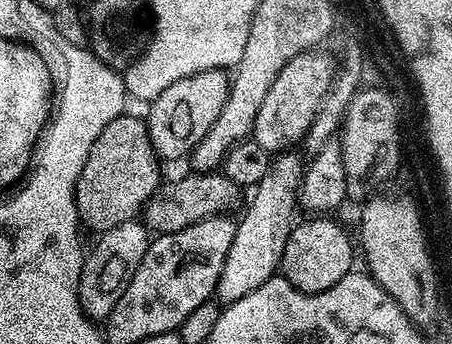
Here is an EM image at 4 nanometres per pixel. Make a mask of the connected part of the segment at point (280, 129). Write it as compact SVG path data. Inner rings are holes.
M305 52L294 56L294 60L290 60L286 68L278 72L278 80L270 84L270 92L266 92L262 108L258 108L258 116L254 120L250 135L251 141L264 150L284 152L295 147L310 128L315 114L320 112L323 97L331 86L334 62L326 55L316 53L320 52Z

